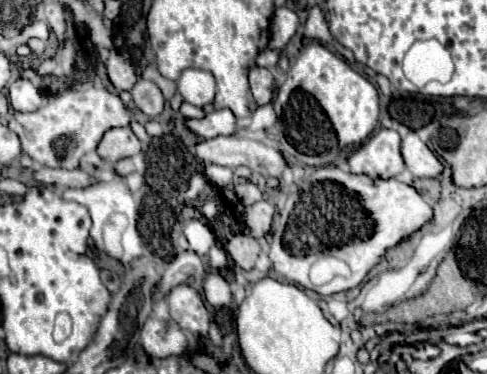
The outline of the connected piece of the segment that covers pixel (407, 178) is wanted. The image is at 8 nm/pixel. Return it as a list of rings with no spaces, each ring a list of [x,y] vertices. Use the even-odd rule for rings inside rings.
[[[379,128],[357,152],[349,156],[349,168],[353,174],[365,174],[369,178],[395,178],[411,184],[415,176],[406,170],[401,156],[399,132]]]

